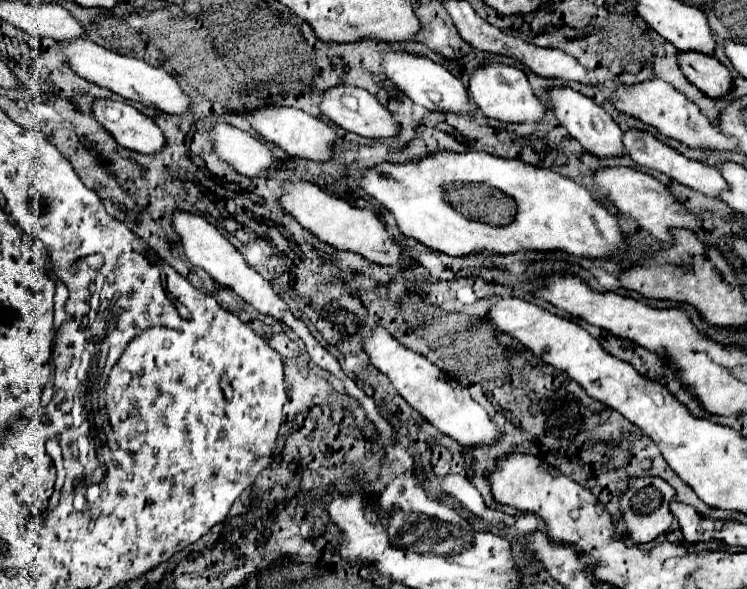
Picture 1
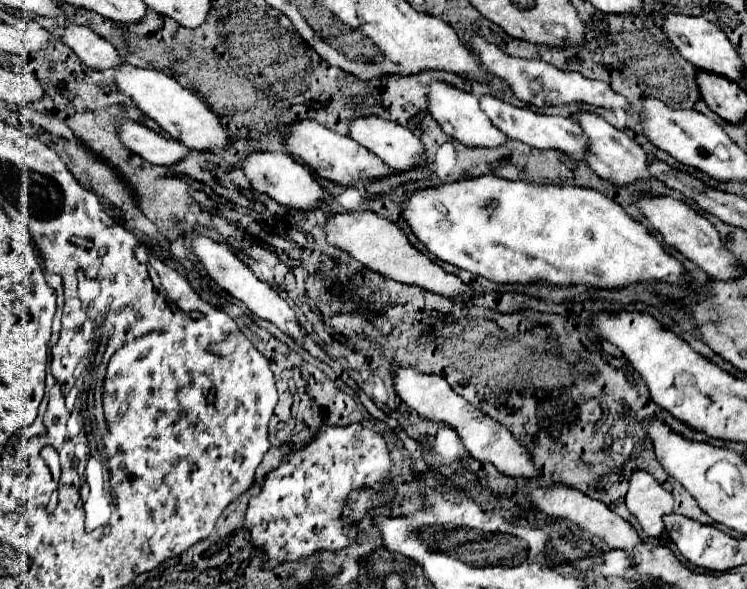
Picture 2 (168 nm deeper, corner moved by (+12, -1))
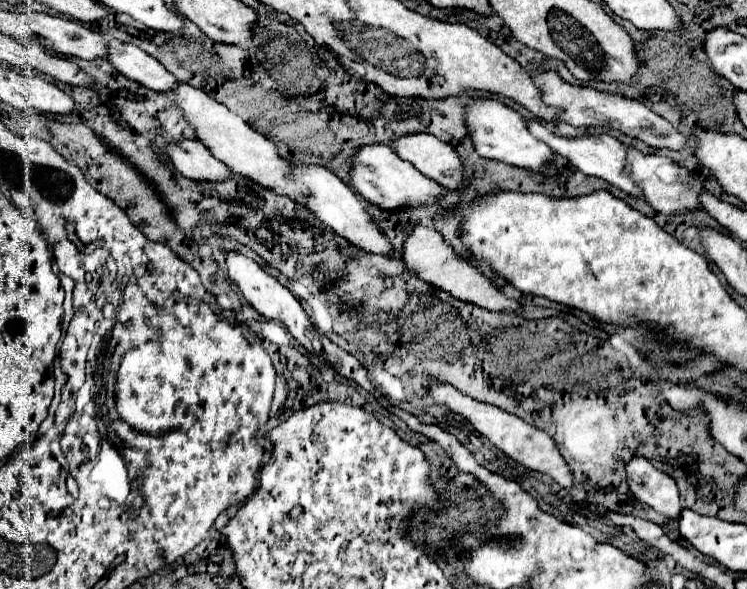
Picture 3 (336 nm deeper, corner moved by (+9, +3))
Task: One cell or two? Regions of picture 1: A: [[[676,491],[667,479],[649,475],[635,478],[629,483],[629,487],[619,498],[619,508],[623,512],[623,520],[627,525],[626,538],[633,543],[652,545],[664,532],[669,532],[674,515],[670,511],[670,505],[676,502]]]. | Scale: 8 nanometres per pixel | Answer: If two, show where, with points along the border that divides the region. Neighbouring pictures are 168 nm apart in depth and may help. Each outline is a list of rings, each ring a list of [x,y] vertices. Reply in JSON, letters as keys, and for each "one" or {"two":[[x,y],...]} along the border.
{"A":"one"}

